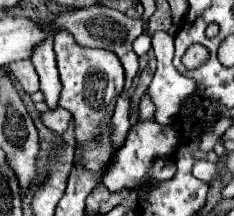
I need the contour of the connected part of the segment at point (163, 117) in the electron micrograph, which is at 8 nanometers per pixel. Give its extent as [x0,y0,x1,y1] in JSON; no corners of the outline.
[148,32,196,126]

